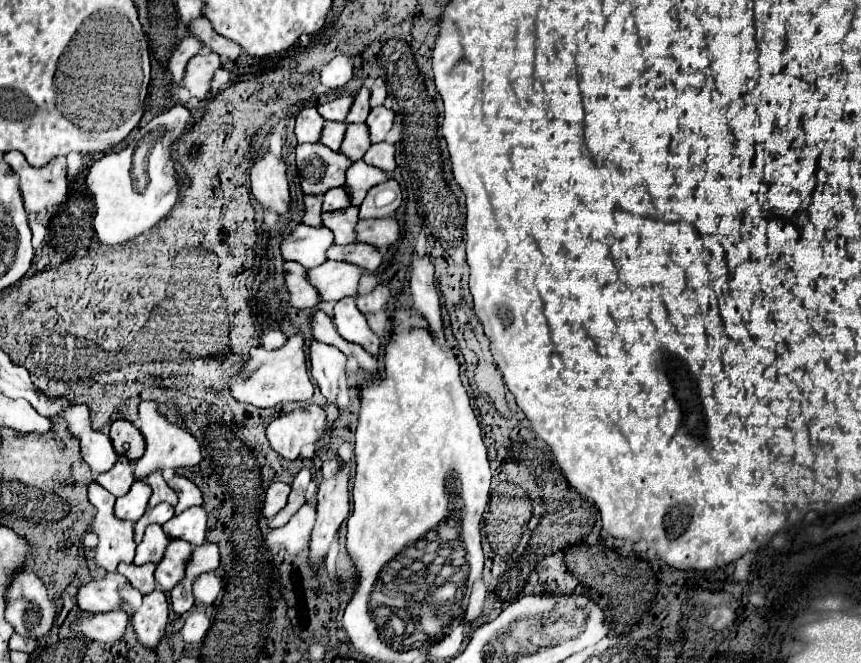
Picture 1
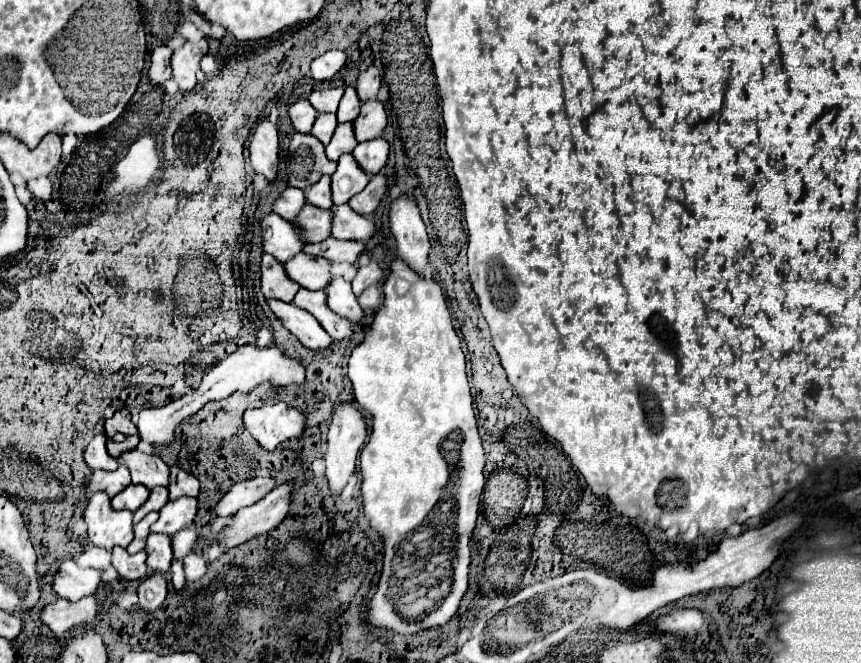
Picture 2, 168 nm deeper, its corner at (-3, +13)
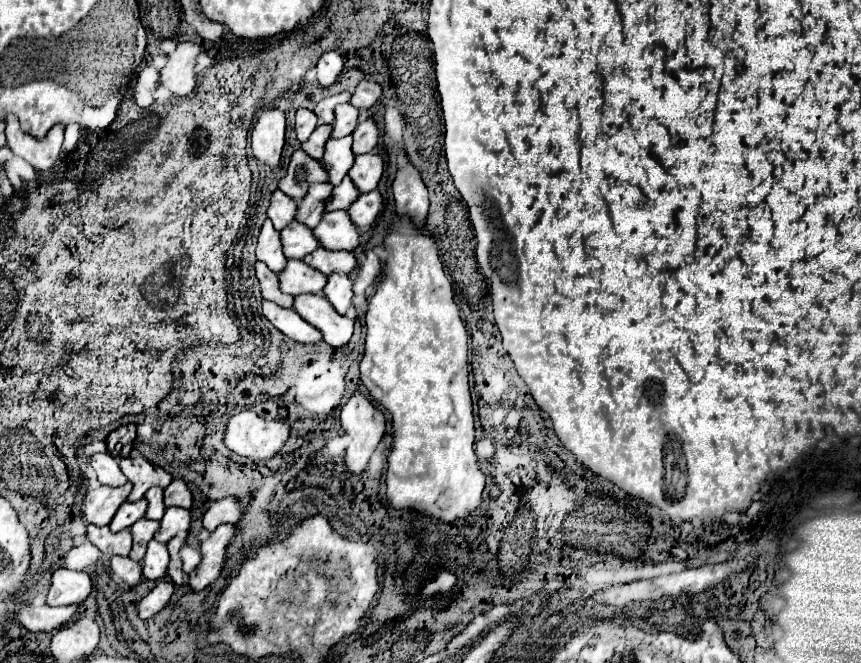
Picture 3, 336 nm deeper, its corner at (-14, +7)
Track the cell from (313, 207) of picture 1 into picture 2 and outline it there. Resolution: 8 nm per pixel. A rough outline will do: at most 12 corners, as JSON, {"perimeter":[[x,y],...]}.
{"perimeter":[[285,188],[273,202],[273,212],[293,220],[305,206],[305,192]]}

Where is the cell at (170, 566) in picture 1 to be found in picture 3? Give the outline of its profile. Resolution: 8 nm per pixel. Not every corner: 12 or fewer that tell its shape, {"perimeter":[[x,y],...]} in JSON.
{"perimeter":[[150,540],[142,560],[144,576],[160,580],[168,572],[166,544]]}

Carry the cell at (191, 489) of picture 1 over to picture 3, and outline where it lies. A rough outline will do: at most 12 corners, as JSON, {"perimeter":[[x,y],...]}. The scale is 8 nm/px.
{"perimeter":[[184,480],[164,490],[166,506],[192,508],[192,492]]}

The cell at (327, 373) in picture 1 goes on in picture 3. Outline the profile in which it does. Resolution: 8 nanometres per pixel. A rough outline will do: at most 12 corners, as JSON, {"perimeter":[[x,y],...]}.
{"perimeter":[[262,302],[262,314],[288,338],[320,344],[318,328],[296,310]]}

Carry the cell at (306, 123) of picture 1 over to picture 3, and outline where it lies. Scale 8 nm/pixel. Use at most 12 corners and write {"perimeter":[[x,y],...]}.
{"perimeter":[[308,108],[296,112],[296,136],[306,142],[316,128],[316,114]]}

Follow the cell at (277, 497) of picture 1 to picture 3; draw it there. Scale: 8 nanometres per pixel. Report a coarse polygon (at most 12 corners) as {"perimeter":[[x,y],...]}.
{"perimeter":[[222,498],[204,514],[204,528],[240,522],[246,516],[238,498]]}

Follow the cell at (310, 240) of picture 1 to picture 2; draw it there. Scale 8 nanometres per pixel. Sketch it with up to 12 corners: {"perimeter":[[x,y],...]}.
{"perimeter":[[277,214],[261,220],[263,252],[287,262],[305,246]]}

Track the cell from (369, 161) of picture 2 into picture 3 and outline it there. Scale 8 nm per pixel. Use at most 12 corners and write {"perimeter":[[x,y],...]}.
{"perimeter":[[356,156],[348,176],[364,194],[378,186],[384,158]]}

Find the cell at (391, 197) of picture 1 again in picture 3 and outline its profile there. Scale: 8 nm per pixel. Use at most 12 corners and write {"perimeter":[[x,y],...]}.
{"perimeter":[[378,190],[362,194],[348,210],[352,222],[366,230],[382,210]]}

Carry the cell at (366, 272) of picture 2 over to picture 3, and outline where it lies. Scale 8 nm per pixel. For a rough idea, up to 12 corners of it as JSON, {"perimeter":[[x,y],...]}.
{"perimeter":[[372,250],[358,268],[354,294],[364,294],[382,276],[380,258]]}

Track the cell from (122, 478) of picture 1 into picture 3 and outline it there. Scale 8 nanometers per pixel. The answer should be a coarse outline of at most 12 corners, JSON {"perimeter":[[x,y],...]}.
{"perimeter":[[132,484],[98,486],[82,502],[88,522],[106,526]]}

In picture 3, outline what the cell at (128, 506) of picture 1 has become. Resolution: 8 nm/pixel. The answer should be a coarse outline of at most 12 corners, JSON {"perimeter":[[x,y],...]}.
{"perimeter":[[148,500],[124,502],[110,522],[112,532],[130,528],[146,514]]}

